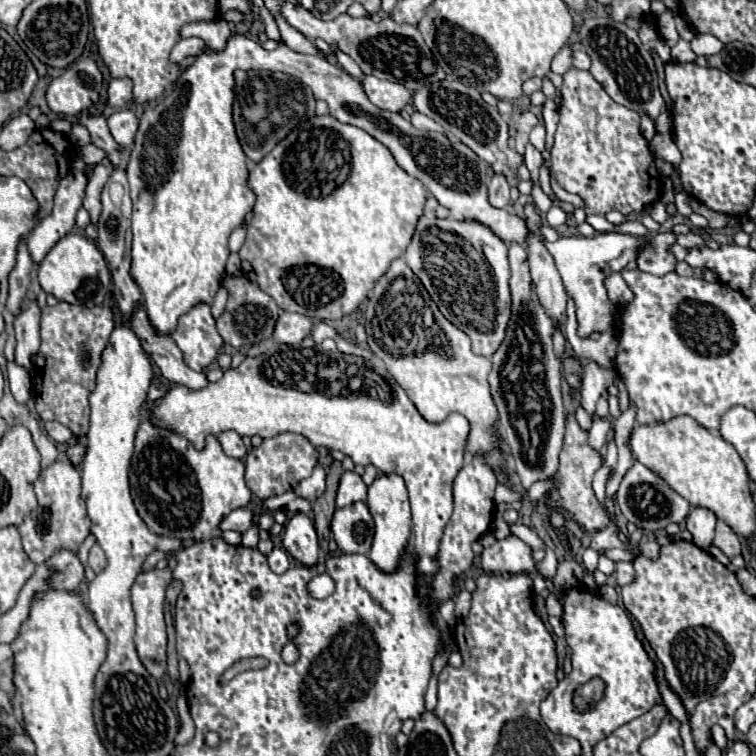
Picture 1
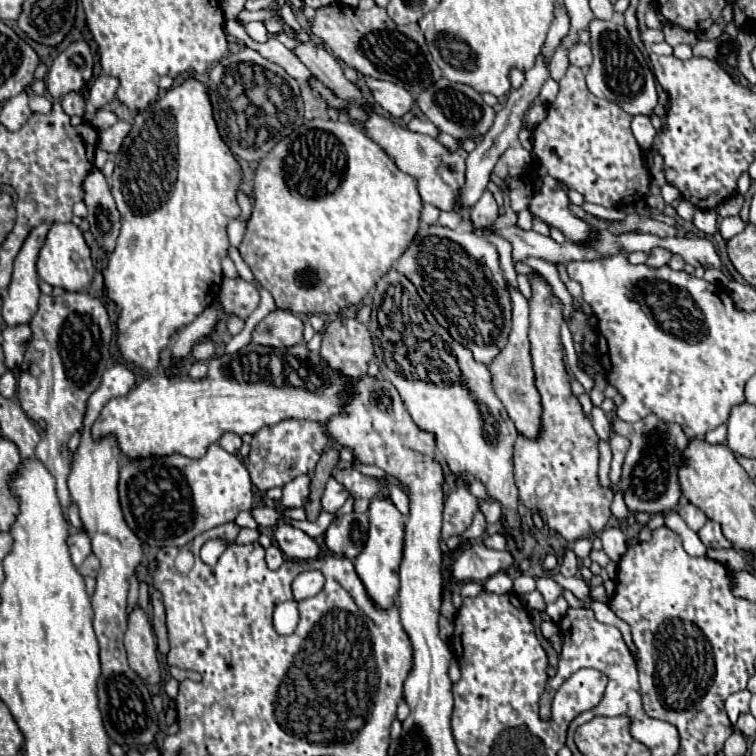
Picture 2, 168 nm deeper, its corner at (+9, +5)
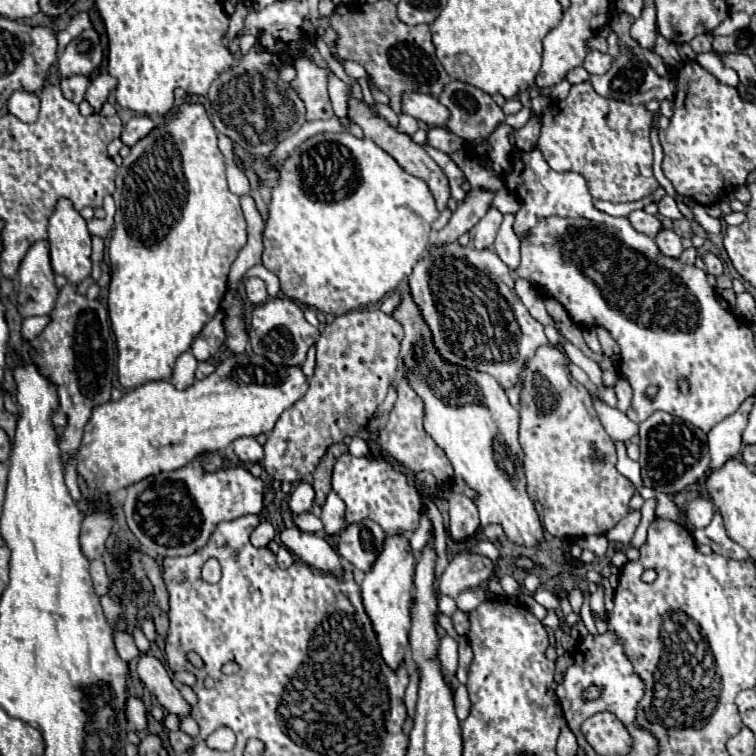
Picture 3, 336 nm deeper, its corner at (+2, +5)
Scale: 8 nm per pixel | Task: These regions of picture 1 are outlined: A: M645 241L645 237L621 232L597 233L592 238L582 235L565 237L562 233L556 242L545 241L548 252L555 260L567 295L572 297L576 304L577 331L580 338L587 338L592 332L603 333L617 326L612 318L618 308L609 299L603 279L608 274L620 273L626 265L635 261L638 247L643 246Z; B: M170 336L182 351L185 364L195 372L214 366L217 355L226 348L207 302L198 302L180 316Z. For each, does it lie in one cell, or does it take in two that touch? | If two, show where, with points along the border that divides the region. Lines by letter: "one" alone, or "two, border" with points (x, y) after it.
A: one
B: one

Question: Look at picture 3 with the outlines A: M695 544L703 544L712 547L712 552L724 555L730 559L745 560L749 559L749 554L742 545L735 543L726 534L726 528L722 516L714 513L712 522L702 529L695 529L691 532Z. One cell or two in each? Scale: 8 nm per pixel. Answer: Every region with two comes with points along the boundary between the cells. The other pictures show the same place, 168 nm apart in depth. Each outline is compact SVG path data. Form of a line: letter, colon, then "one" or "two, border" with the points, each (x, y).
A: one

